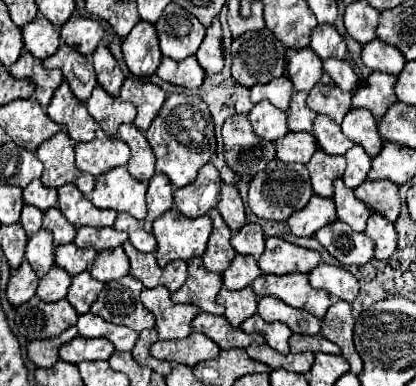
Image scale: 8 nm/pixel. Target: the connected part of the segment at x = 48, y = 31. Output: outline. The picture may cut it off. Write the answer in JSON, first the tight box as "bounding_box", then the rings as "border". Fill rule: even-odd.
{"bounding_box":[23,16,61,60],"border":[[[37,16],[33,22],[23,26],[23,42],[25,48],[39,60],[49,58],[51,54],[55,54],[55,50],[61,44],[59,32],[55,30],[55,26],[45,18],[45,16]]]}

